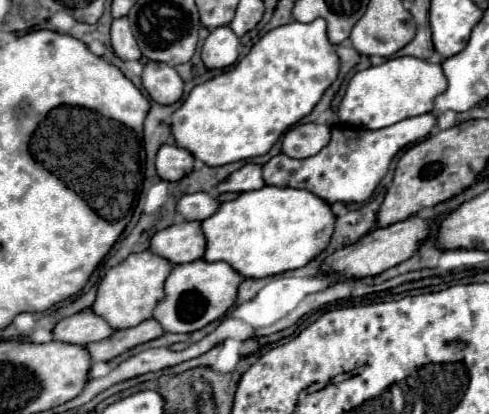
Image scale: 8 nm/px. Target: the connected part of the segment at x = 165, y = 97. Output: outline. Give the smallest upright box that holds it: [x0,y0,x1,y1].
[142,61,184,105]

